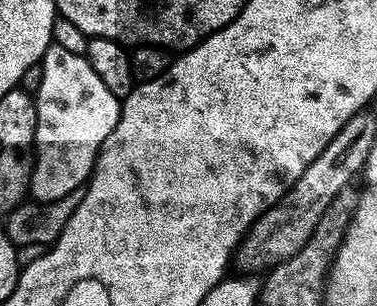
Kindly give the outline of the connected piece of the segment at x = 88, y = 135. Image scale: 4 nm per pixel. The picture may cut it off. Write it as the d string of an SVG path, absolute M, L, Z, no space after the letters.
M51 43L48 51L44 51L42 60L42 78L40 91L34 97L36 115L36 131L34 132L34 152L30 166L29 196L38 203L52 203L62 199L70 191L81 185L86 185L90 174L94 171L94 164L98 158L98 148L112 135L112 127L116 127L116 119L120 119L122 101L100 80L100 75L92 71L92 63L81 53L67 51L65 47Z

